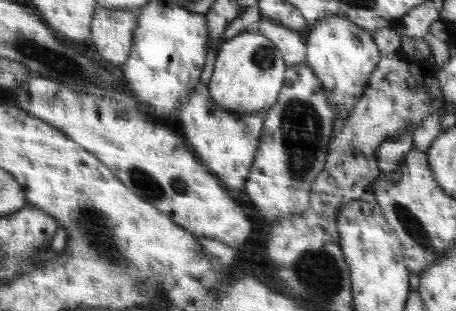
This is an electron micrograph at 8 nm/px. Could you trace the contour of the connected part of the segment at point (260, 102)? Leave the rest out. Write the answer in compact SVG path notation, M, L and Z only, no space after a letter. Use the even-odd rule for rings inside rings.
M256 27L243 31L220 45L212 77L207 85L219 108L234 115L267 111L277 103L288 73L280 49Z

